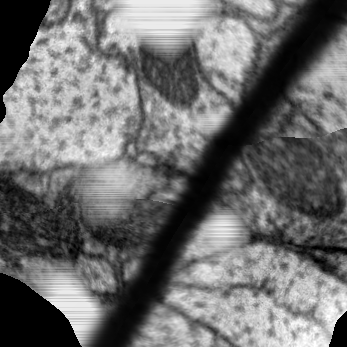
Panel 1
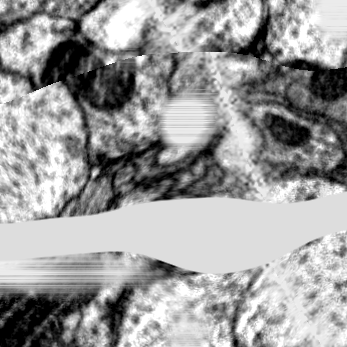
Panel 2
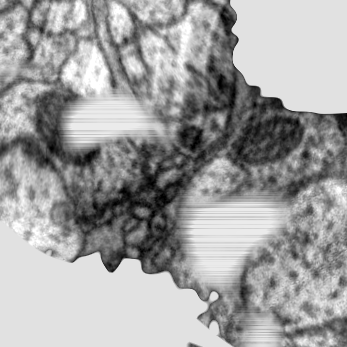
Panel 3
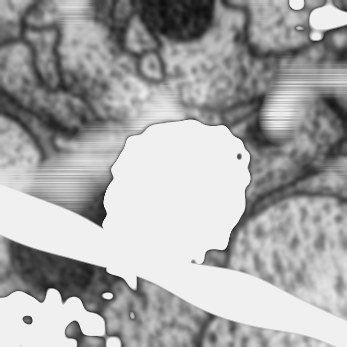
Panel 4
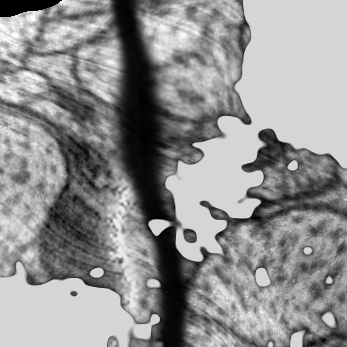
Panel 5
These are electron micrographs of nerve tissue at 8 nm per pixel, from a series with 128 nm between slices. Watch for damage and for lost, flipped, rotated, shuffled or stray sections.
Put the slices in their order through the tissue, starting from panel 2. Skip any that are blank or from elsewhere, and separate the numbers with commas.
2, 3, 1, 5, 4

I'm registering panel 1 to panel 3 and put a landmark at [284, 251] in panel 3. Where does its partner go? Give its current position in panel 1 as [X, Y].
[250, 274]

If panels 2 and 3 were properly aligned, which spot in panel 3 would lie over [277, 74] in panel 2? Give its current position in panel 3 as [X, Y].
[253, 93]

